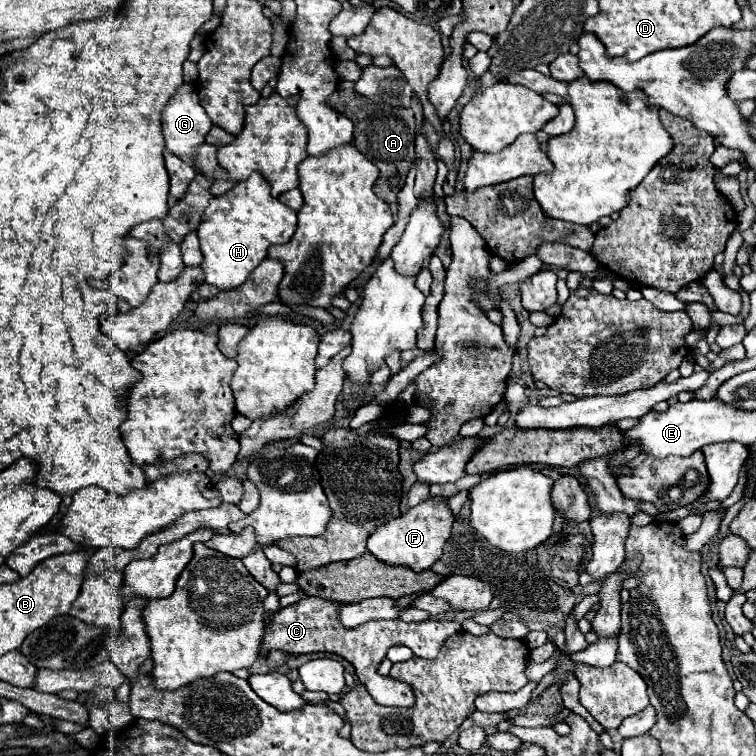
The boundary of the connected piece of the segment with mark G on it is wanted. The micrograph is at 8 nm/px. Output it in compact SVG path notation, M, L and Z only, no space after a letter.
M190 83L178 87L162 111L162 131L166 147L180 159L194 161L194 151L204 143L212 121L206 115L196 89Z

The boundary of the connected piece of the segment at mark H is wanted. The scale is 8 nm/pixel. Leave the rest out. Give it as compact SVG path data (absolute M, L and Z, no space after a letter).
M250 173L246 181L240 181L224 195L212 197L198 227L200 249L204 255L202 271L206 283L218 289L240 287L250 273L268 255L268 247L276 243L288 243L296 231L296 213L270 195L268 181L260 173Z

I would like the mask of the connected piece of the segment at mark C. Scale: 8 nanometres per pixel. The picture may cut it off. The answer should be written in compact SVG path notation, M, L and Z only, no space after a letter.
M304 597L302 601L284 607L276 613L270 613L266 617L266 627L262 635L262 647L266 651L284 651L288 655L300 655L300 653L336 653L350 661L356 669L356 675L360 683L366 685L372 699L384 707L412 707L414 705L414 691L408 683L402 683L392 677L384 677L378 673L378 665L386 657L386 651L394 645L406 645L412 649L416 657L434 659L444 645L444 641L462 631L462 625L456 621L424 621L424 623L404 623L400 619L390 621L370 621L356 629L346 629L336 619L340 611L340 603L324 601L318 597Z

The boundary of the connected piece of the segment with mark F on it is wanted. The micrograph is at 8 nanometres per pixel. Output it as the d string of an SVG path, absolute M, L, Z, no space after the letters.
M428 497L420 505L408 509L404 515L384 523L368 537L368 551L390 565L406 565L414 571L424 571L432 567L440 555L442 547L450 537L450 529L454 523L452 509L446 497Z

